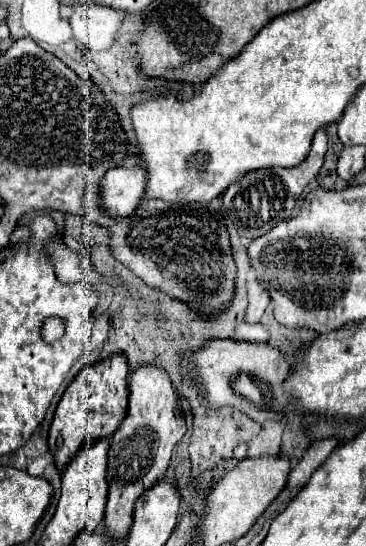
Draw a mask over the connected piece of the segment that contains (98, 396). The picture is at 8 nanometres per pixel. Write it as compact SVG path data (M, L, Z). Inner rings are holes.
M122 354L106 358L102 362L90 364L82 374L68 386L62 400L58 402L50 434L48 450L54 456L56 468L64 470L68 462L82 450L90 440L106 440L118 430L120 422L126 418L128 406L128 366Z

